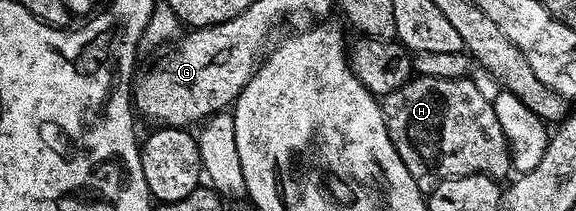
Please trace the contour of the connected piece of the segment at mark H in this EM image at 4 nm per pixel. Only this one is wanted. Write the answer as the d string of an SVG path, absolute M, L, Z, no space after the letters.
M416 75L397 90L382 97L381 103L389 138L397 154L401 154L405 170L409 170L413 182L417 182L417 186L424 194L430 194L441 181L449 178L481 174L502 181L503 175L512 171L511 150L501 130L501 122L497 122L494 103L471 81L471 78L454 80Z

